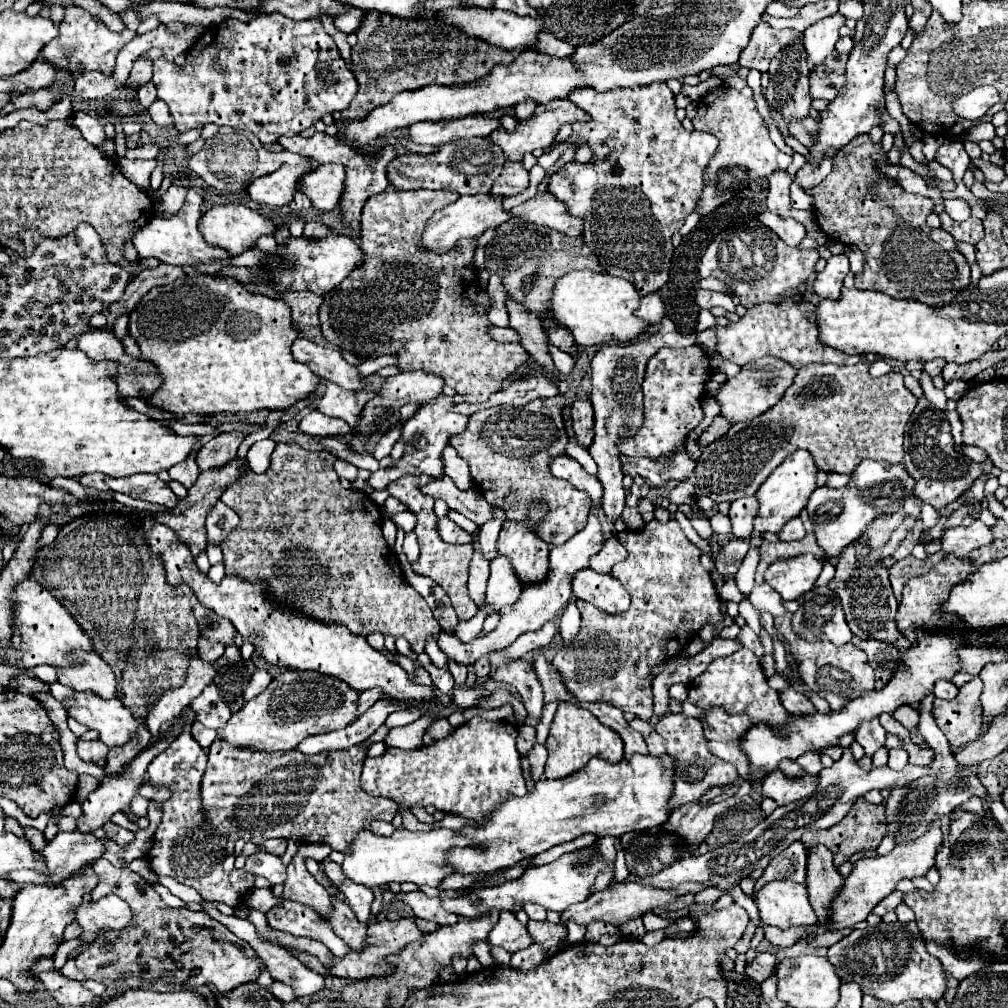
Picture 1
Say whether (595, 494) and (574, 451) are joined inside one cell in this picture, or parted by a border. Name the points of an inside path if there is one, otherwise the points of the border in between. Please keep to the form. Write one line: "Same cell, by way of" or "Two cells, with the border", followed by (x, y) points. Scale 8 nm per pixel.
Two cells, with the border (565, 453), (567, 454), (567, 456), (570, 456), (571, 458), (578, 460), (581, 466), (583, 466), (583, 468), (591, 476), (597, 476)

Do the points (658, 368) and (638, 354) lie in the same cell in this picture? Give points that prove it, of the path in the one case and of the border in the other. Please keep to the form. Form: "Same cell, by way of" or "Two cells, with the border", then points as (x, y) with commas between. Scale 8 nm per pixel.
Two cells, with the border (643, 421), (644, 395), (642, 386), (649, 361), (662, 348), (672, 347), (680, 349), (693, 346), (695, 343)

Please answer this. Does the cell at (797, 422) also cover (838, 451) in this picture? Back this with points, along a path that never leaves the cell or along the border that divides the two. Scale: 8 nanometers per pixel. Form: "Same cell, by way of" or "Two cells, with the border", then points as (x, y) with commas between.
Same cell, by way of (841, 444)

